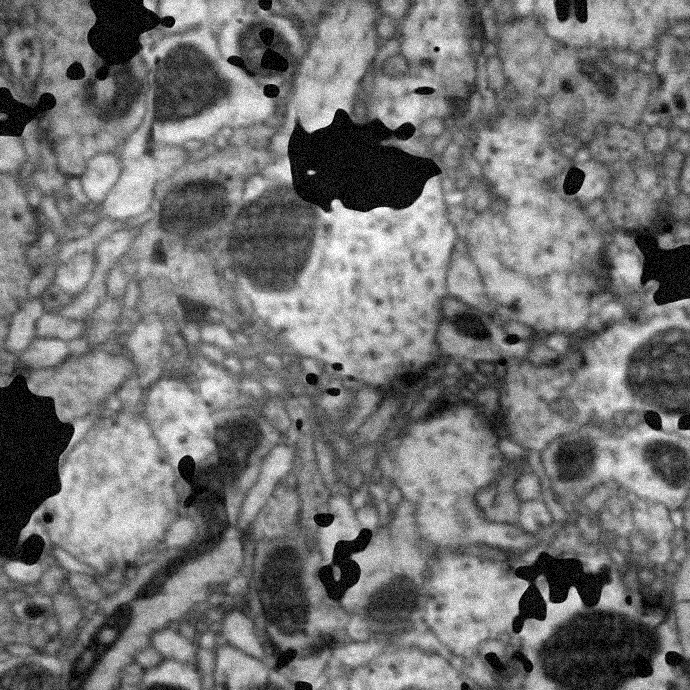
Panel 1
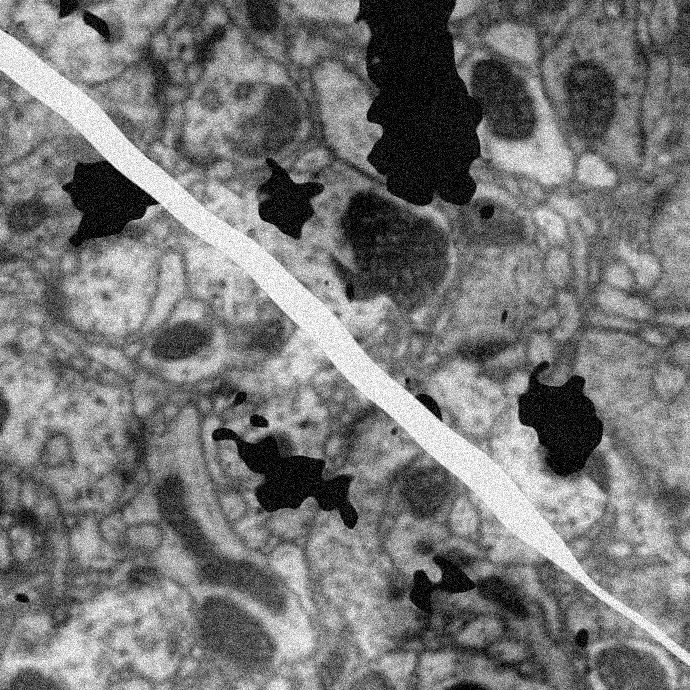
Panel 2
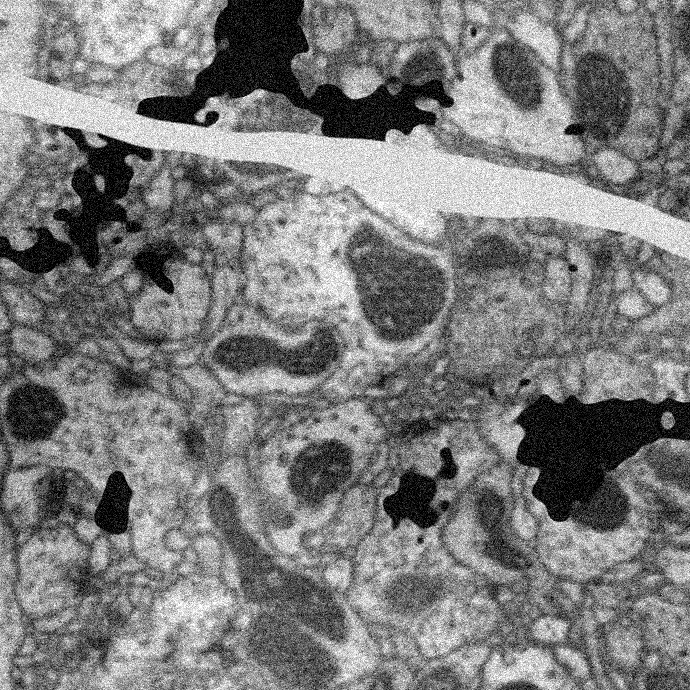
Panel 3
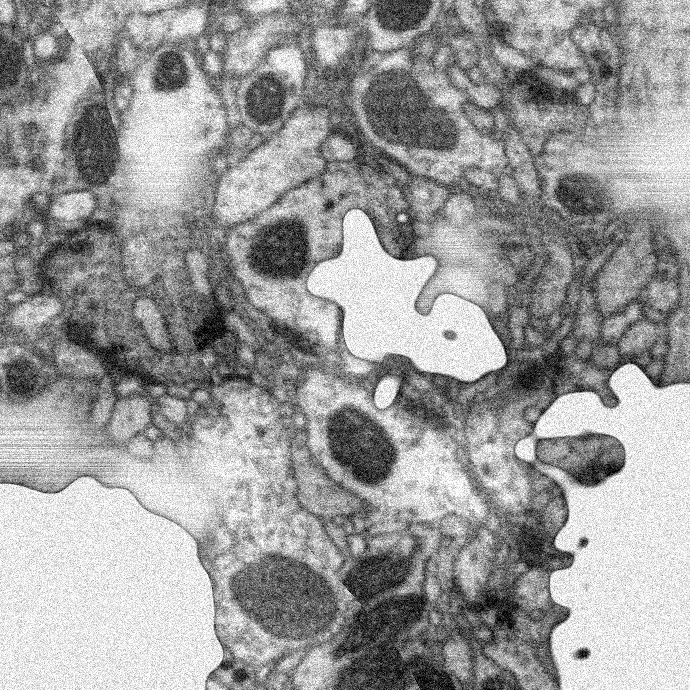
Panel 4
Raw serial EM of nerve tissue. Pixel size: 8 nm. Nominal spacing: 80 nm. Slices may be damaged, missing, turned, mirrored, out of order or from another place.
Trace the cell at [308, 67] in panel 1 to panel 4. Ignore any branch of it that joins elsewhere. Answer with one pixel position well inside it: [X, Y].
[294, 156]

